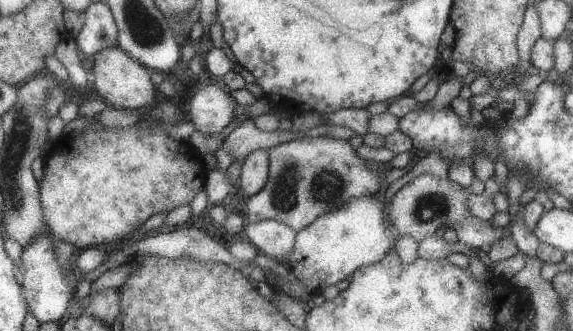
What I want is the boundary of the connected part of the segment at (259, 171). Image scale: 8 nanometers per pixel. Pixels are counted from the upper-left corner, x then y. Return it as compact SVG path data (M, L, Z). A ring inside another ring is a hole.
M253 150L243 162L239 178L245 198L260 192L269 179L269 151Z

